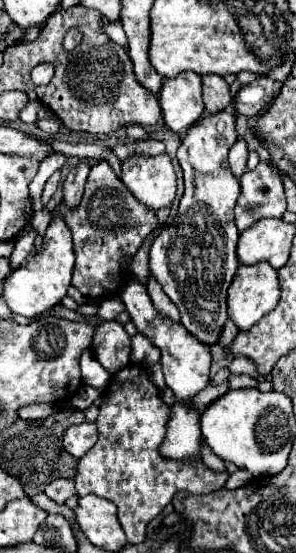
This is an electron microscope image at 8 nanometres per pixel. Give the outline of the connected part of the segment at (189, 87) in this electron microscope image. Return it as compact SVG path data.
M180 73L172 79L164 79L158 101L164 123L172 131L188 129L204 115L200 75Z

